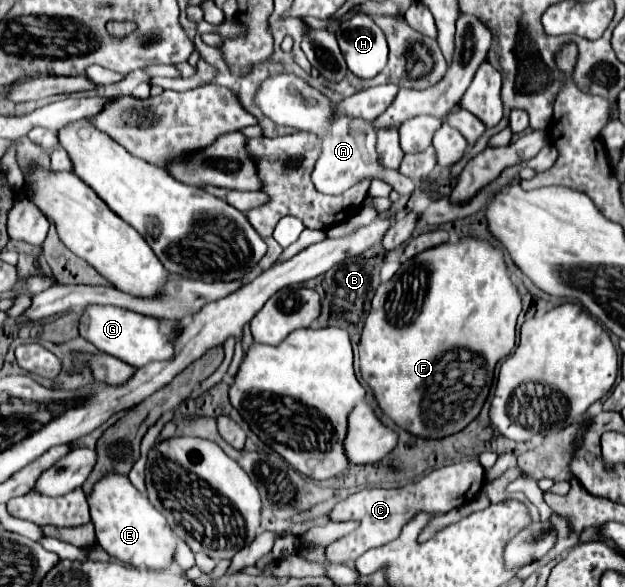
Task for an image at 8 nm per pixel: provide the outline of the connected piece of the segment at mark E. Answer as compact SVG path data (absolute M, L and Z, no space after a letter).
M107 474L93 484L91 494L87 496L91 522L95 526L97 544L113 558L131 564L135 568L149 570L167 570L173 564L173 552L177 546L177 536L171 532L167 520L153 508L153 504L133 488L127 476Z

